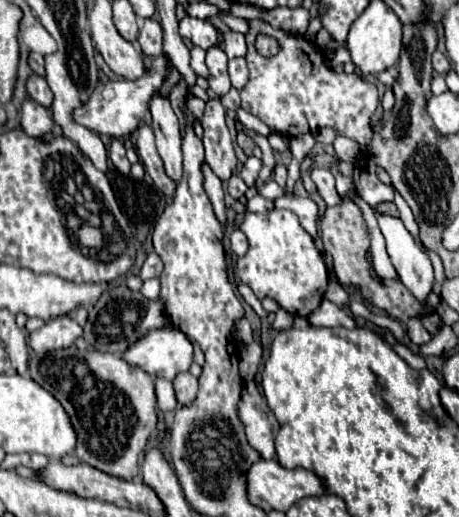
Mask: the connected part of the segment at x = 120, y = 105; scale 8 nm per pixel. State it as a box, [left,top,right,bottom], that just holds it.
[73,55,167,137]

